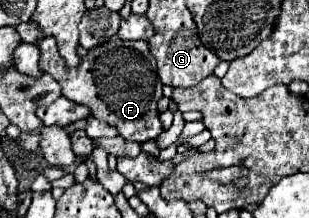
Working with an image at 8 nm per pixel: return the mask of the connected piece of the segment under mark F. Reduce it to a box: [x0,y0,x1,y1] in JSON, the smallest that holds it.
[41,35,163,143]

